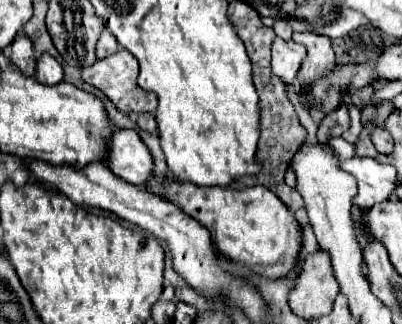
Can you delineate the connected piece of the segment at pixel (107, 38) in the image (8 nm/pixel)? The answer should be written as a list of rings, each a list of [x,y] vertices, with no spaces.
[[[104,29],[100,41],[96,43],[96,57],[98,57],[98,59],[104,59],[104,57],[108,57],[108,55],[112,55],[112,53],[116,53],[116,51],[118,51],[116,37],[114,37],[108,29]]]

